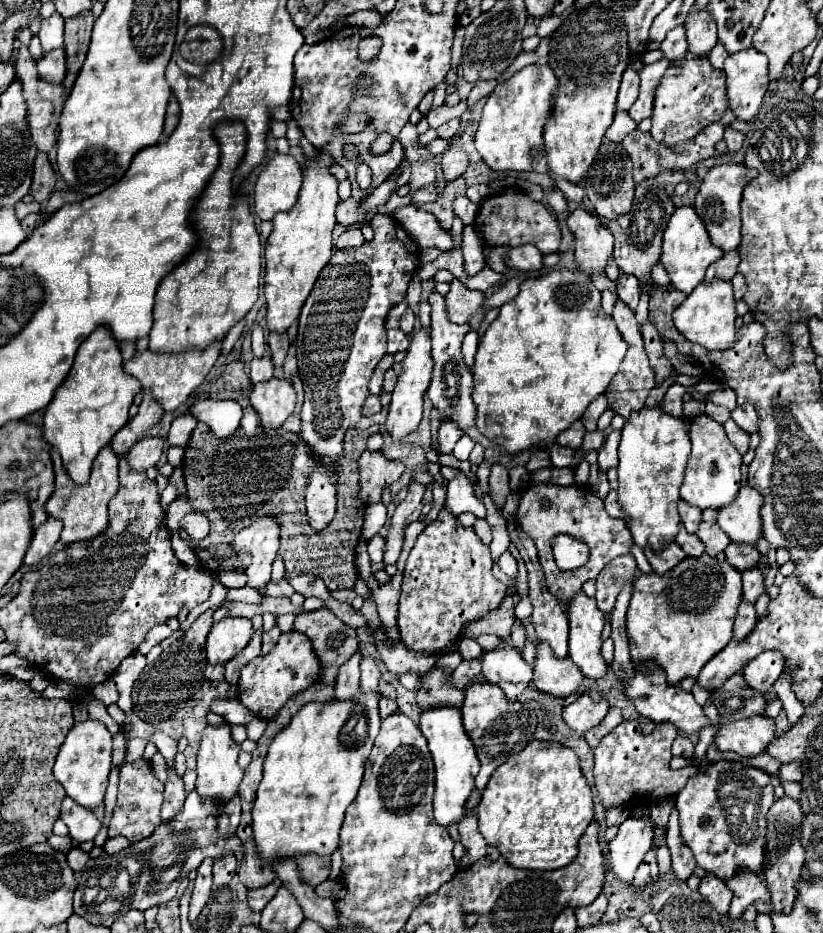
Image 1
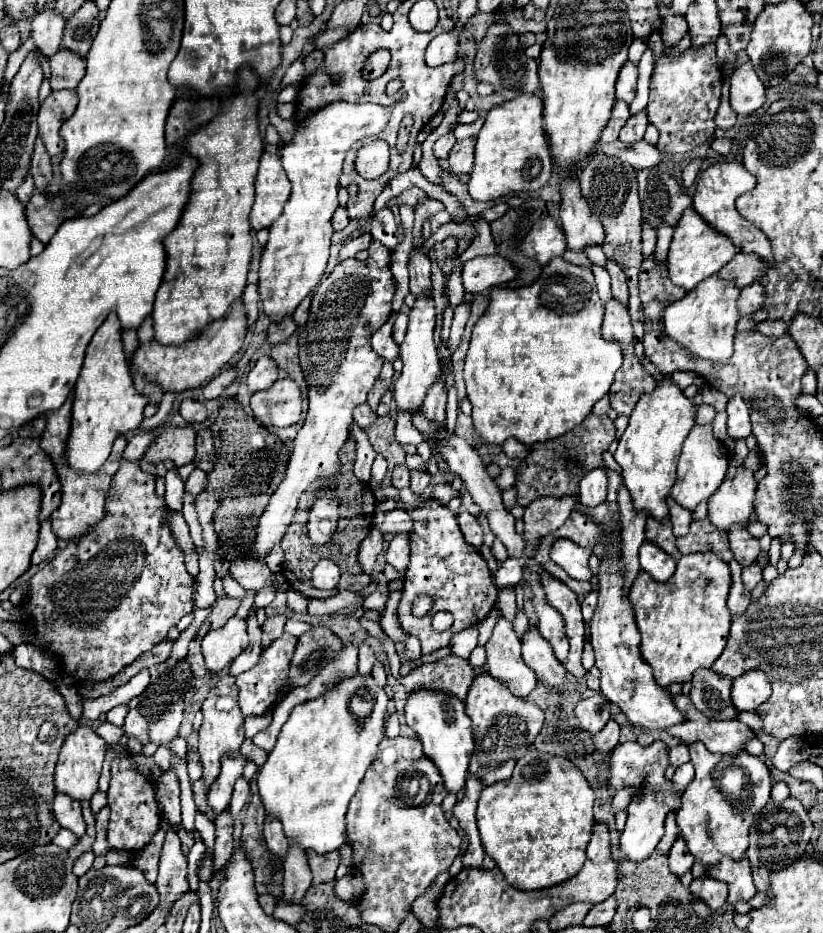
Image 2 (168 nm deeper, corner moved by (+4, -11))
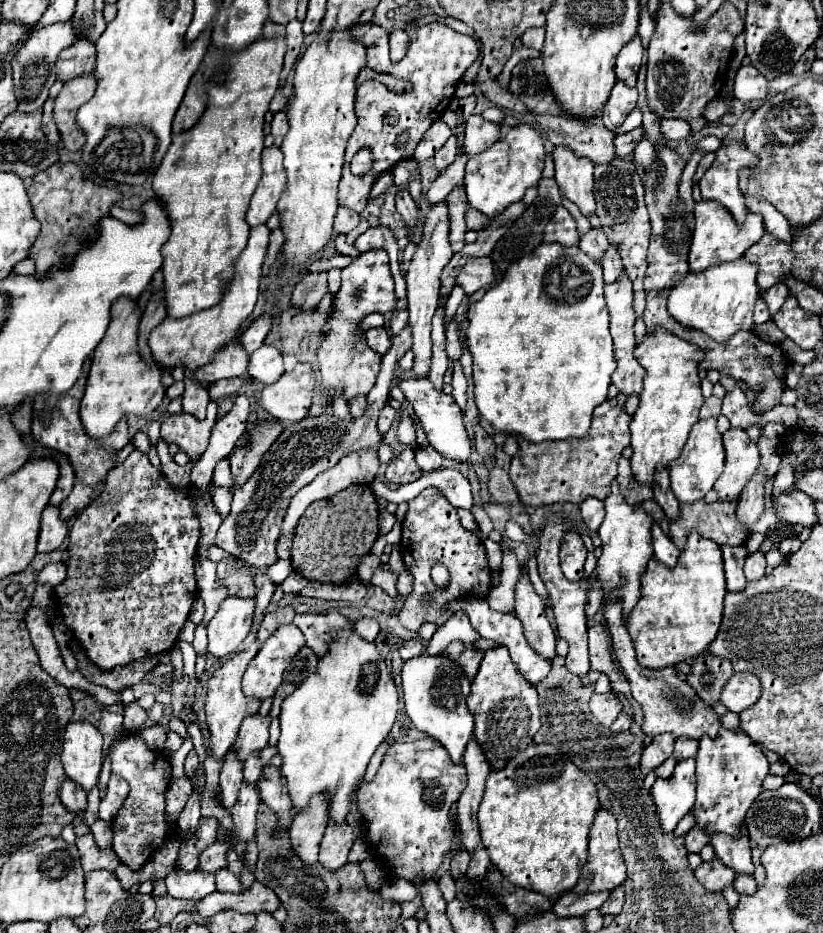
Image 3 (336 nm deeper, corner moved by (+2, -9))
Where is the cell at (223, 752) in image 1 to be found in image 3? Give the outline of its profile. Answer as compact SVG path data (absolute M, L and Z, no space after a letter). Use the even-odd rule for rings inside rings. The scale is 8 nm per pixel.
M254 641L250 643L244 651L236 653L234 657L230 657L224 665L220 665L214 675L210 677L208 681L208 693L206 693L206 717L208 717L208 727L212 731L212 737L210 737L210 749L212 749L212 757L218 757L222 759L222 755L232 747L234 739L236 739L236 733L240 729L240 723L256 713L260 709L260 699L254 699L254 697L248 697L244 695L242 691L242 675L248 667L248 663L256 657L256 653L260 651L260 641Z

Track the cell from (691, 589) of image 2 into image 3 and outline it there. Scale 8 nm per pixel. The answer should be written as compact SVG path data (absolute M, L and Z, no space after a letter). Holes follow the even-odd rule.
M692 531L676 567L670 569L664 563L650 559L640 581L640 601L626 615L626 629L634 641L638 663L650 669L660 669L704 655L718 633L726 595L720 547L712 539L704 539Z

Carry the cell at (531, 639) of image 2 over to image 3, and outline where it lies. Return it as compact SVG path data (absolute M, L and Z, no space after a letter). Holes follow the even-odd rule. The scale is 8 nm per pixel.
M522 567L522 575L516 583L516 617L522 621L524 625L524 633L530 641L530 645L540 651L540 655L544 655L546 659L554 659L556 657L556 637L554 631L550 627L550 621L546 617L546 603L544 599L534 591L534 585L528 577L526 567Z

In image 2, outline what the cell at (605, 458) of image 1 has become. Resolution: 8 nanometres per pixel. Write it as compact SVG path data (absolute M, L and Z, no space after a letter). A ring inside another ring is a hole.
M598 467L586 473L580 481L580 503L582 505L598 505L606 501L606 487L608 487L608 469Z

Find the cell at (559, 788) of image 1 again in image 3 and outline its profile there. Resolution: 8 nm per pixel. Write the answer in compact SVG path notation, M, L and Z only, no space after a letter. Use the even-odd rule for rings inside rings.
M532 743L516 757L512 757L504 769L490 773L486 781L486 793L478 811L480 837L490 853L492 863L510 883L554 899L570 891L580 877L580 869L586 863L588 855L588 829L594 821L596 811L596 785L554 745Z

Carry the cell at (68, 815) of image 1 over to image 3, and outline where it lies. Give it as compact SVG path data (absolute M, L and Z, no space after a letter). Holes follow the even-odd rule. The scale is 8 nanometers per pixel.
M64 779L58 789L58 797L64 803L64 807L68 807L68 811L80 813L76 817L76 825L82 825L82 819L84 819L82 811L86 809L86 791L80 785L76 785L72 779Z

